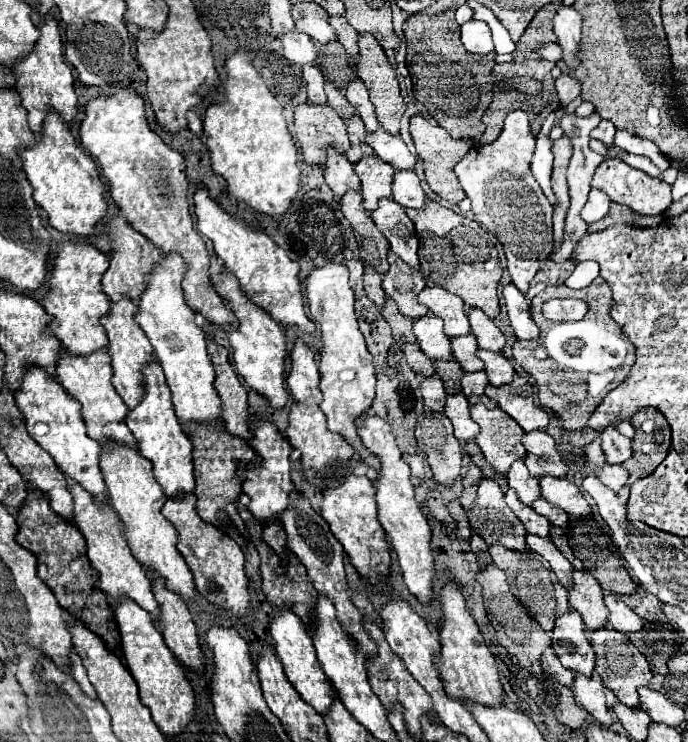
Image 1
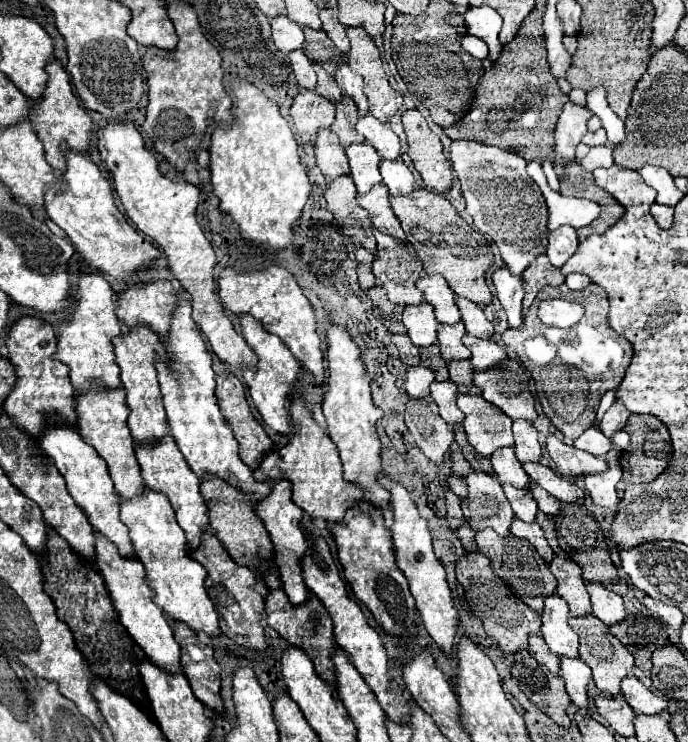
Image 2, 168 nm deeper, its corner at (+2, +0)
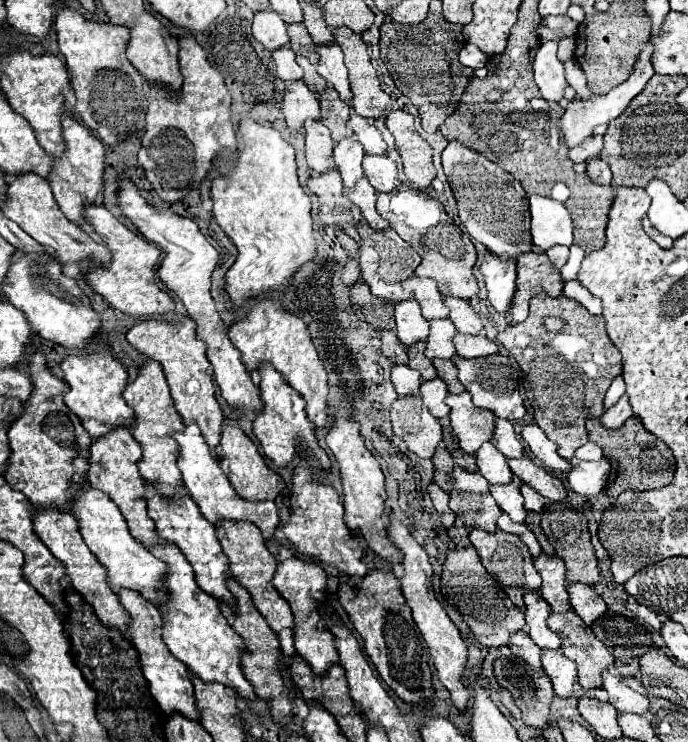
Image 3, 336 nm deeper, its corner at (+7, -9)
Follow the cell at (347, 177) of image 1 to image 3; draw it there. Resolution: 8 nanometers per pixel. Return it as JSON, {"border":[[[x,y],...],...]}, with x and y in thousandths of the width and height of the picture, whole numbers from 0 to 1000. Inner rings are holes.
{"border":[[[448,162],[445,173],[445,216],[448,224],[459,235],[474,235],[477,229],[488,226],[485,221],[485,191],[480,186],[480,175],[465,162]]]}

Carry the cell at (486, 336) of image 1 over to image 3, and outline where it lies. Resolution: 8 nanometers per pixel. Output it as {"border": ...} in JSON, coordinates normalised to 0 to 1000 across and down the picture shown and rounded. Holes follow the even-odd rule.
{"border":[[[645,402],[651,418],[654,418],[654,431],[660,434],[660,439],[666,442],[666,447],[672,450],[698,450],[701,445],[701,431],[698,426],[686,418],[686,412],[677,407],[677,404],[669,404],[669,402]]]}

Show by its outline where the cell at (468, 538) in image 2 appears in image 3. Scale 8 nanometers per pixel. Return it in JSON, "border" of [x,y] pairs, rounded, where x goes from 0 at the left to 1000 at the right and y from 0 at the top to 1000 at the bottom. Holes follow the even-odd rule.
{"border":[[[669,706],[657,709],[657,712],[651,714],[651,722],[654,722],[654,728],[657,728],[666,739],[683,736],[683,728],[680,728],[680,712],[674,712],[674,709],[669,709]]]}

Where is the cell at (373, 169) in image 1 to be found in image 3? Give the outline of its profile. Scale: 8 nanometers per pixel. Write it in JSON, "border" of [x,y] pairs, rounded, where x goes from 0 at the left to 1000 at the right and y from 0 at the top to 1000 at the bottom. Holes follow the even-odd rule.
{"border":[[[494,189],[485,197],[485,216],[503,253],[515,253],[517,245],[529,240],[529,226],[526,226],[529,208],[532,208],[529,199],[517,189]]]}

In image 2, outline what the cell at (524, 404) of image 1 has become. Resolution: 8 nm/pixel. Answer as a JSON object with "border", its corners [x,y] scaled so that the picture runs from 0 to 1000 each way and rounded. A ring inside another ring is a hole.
{"border":[[[728,484],[717,497],[690,500],[688,516],[699,524],[699,535],[722,546],[743,565],[778,567],[778,538],[769,527],[769,508],[754,487]]]}

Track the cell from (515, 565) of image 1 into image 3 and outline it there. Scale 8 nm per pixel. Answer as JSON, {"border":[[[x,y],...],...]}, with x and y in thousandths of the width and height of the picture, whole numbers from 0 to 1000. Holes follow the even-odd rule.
{"border":[[[692,712],[683,717],[683,730],[692,739],[692,744],[698,747],[701,763],[709,768],[709,774],[730,790],[735,803],[762,825],[765,822],[762,801],[765,798],[782,798],[788,790],[788,779],[779,771],[779,765],[773,760],[773,749],[767,747],[767,739],[762,736],[762,730],[753,722],[735,720],[730,714],[715,720],[706,714],[692,714]]]}

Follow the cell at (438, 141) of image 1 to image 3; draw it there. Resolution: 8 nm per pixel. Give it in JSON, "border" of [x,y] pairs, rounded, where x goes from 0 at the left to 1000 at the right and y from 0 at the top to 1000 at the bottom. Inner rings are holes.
{"border":[[[570,148],[561,170],[576,186],[576,202],[584,210],[593,245],[610,256],[622,253],[634,240],[634,226],[628,221],[625,194],[602,173],[602,156],[587,148]]]}

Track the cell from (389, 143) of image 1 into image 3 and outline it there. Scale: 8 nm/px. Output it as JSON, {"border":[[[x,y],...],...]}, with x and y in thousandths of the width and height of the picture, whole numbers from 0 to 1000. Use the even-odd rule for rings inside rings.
{"border":[[[512,154],[509,162],[506,162],[506,170],[515,175],[520,191],[529,197],[529,202],[532,202],[535,208],[547,208],[547,210],[561,208],[564,197],[558,194],[555,181],[549,178],[549,173],[544,170],[541,162],[526,159],[526,156],[520,156],[520,154]]]}

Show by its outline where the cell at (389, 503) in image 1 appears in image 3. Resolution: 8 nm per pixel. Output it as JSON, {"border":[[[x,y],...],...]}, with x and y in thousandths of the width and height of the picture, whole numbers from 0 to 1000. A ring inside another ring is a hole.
{"border":[[[567,701],[564,720],[576,730],[578,741],[584,744],[584,757],[581,757],[584,776],[581,776],[581,787],[584,787],[584,801],[590,806],[590,814],[599,819],[599,830],[602,830],[608,846],[610,846],[610,854],[613,854],[613,860],[622,868],[622,879],[625,879],[628,892],[631,892],[631,898],[637,903],[640,919],[654,930],[657,946],[669,957],[674,957],[677,954],[677,946],[683,941],[683,933],[674,927],[674,922],[669,916],[672,914],[674,895],[677,895],[677,868],[672,865],[672,857],[669,857],[663,841],[651,833],[648,822],[642,819],[642,814],[637,811],[637,806],[631,801],[631,792],[628,792],[631,771],[628,771],[628,763],[622,757],[622,747],[619,747],[616,736],[602,728],[602,722],[596,720],[596,714],[581,701]]]}

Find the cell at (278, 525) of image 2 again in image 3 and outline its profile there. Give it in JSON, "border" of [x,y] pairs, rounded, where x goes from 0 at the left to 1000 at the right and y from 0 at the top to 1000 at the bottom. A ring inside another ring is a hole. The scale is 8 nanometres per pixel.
{"border":[[[416,733],[404,736],[401,757],[404,757],[404,763],[401,763],[401,774],[395,779],[395,787],[424,819],[424,827],[427,827],[427,846],[424,846],[427,873],[439,887],[445,887],[445,892],[459,903],[459,908],[462,906],[468,908],[471,903],[477,903],[480,895],[491,892],[483,852],[477,846],[462,846],[462,838],[468,833],[468,827],[462,822],[465,819],[462,811],[474,809],[474,771],[468,768],[468,763],[456,765],[456,760],[451,760],[439,752],[430,752],[430,747]]]}

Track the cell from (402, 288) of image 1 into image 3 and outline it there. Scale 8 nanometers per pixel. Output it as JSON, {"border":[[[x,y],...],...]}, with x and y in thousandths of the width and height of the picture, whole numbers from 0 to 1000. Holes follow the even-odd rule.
{"border":[[[526,296],[520,305],[520,315],[523,315],[523,364],[526,364],[526,375],[529,380],[538,385],[541,396],[549,402],[558,402],[564,407],[584,407],[599,402],[599,396],[593,396],[584,388],[584,380],[590,375],[596,375],[605,364],[605,358],[610,356],[610,345],[599,337],[599,332],[593,332],[593,326],[587,326],[570,307],[567,310],[541,310],[532,305],[532,299]]]}

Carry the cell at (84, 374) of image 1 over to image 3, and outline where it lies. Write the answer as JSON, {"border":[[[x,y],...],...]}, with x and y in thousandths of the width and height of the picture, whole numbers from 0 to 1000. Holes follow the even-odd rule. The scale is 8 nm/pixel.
{"border":[[[166,574],[157,585],[151,585],[148,590],[134,593],[131,601],[131,631],[128,631],[128,652],[137,658],[151,660],[174,685],[177,695],[186,704],[189,720],[203,728],[212,739],[218,739],[221,733],[230,730],[230,720],[227,720],[227,709],[221,704],[221,698],[215,695],[212,687],[212,674],[209,674],[209,644],[203,642],[198,623],[203,620],[206,606],[198,598],[198,593],[192,590],[189,580],[183,574]]]}

